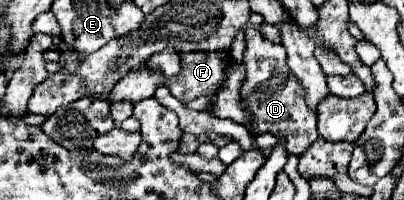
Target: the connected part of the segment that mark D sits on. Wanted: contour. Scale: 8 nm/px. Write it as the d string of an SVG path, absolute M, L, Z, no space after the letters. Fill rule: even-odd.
M247 28L247 48L245 48L245 70L247 78L241 88L243 104L253 112L253 128L261 132L271 132L281 138L289 154L301 156L317 138L317 118L315 110L305 102L305 88L297 82L295 74L289 72L287 54L281 44L267 42L255 28Z

